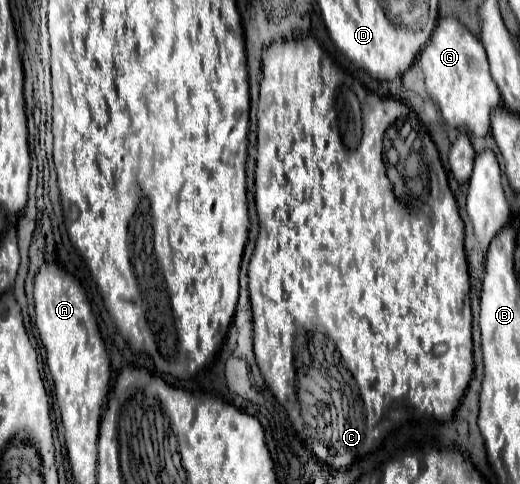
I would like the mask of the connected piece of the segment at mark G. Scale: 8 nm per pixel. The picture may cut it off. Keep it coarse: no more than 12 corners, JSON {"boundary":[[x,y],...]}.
{"boundary":[[439,18],[419,56],[447,126],[475,136],[501,106],[483,44]]}

